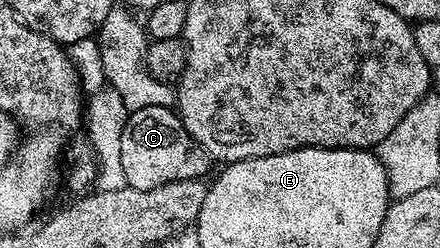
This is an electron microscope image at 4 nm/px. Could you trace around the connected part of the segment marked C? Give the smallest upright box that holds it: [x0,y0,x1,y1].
[121,106,210,190]

